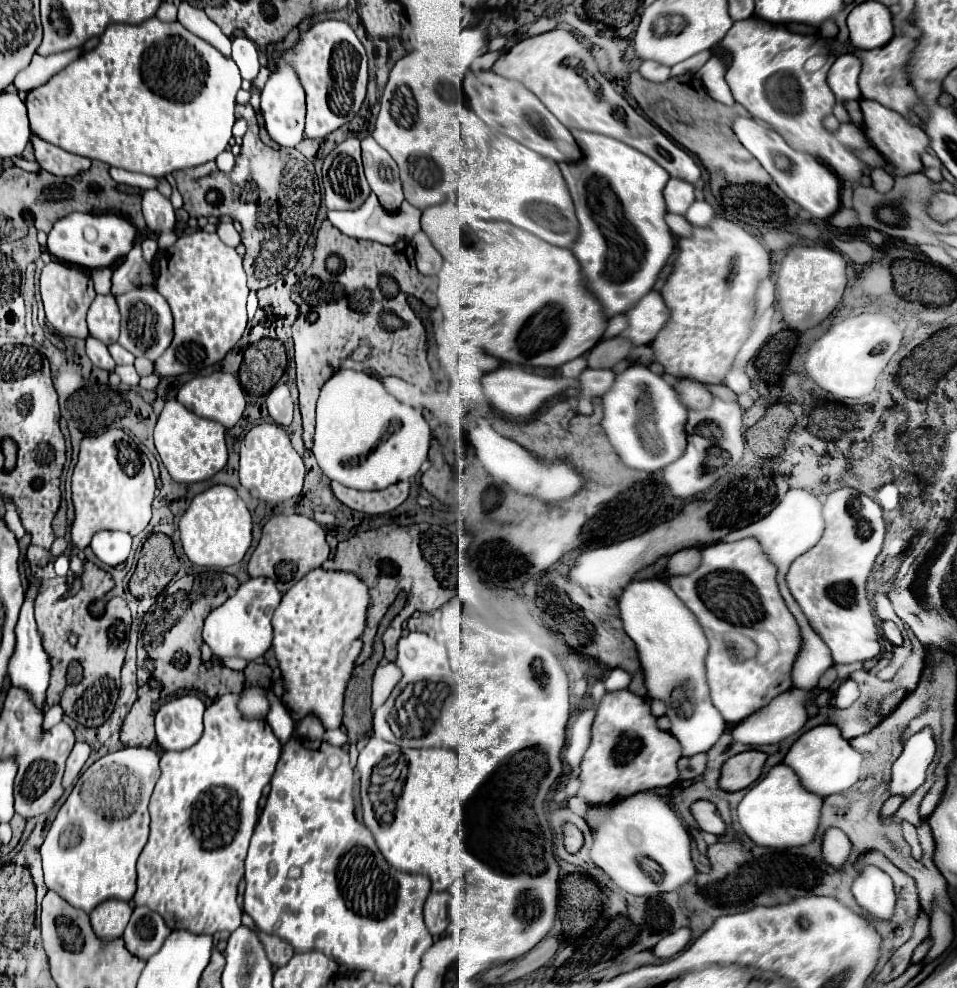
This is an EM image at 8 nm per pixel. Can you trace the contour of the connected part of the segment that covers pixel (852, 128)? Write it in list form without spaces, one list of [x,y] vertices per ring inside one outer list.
[[[740,20],[734,22],[722,46],[732,54],[726,82],[738,104],[754,118],[766,122],[774,132],[782,134],[794,150],[802,150],[824,162],[840,180],[862,184],[864,172],[870,166],[860,160],[854,150],[872,146],[864,130],[849,122],[842,123],[836,132],[830,132],[822,124],[836,104],[836,96],[826,84],[826,74],[836,58],[822,40],[794,34],[762,20]]]

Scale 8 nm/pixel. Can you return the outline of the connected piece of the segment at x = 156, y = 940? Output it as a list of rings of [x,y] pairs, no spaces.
[[[134,908],[134,914],[124,930],[124,942],[126,948],[138,956],[138,958],[150,958],[160,950],[164,940],[168,938],[170,928],[164,924],[162,916],[158,912],[152,912],[150,908]]]

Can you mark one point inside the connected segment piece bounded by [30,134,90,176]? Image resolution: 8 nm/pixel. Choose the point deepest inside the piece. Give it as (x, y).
(55, 160)

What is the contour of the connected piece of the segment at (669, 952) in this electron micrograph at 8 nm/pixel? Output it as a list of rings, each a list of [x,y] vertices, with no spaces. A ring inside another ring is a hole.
[[[686,928],[676,930],[676,932],[668,934],[666,938],[662,938],[662,940],[654,946],[654,954],[656,954],[658,958],[672,958],[672,956],[676,956],[678,952],[682,952],[688,942],[690,942],[690,930],[686,930]]]

